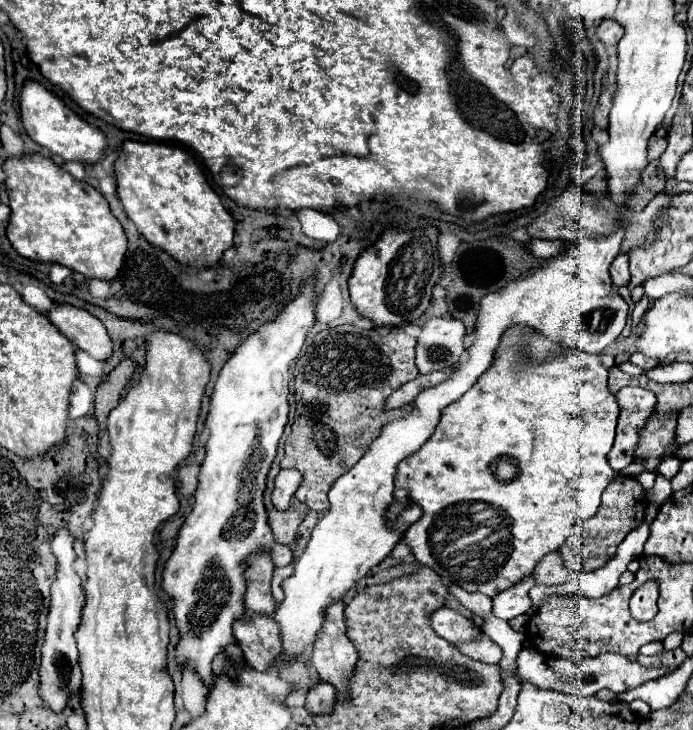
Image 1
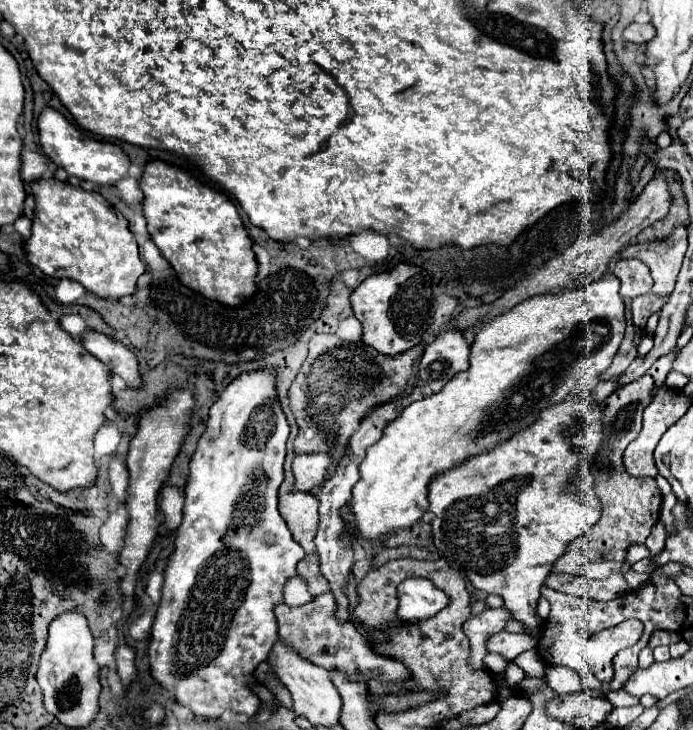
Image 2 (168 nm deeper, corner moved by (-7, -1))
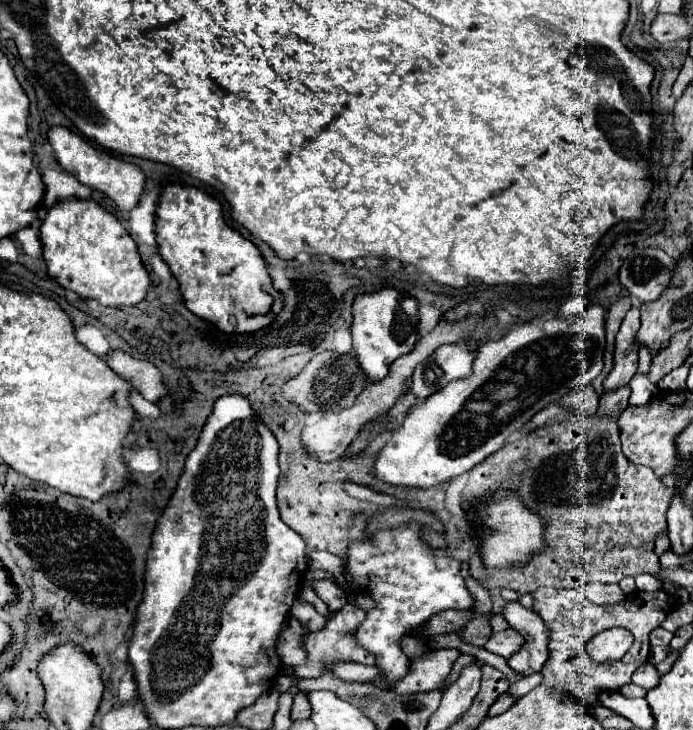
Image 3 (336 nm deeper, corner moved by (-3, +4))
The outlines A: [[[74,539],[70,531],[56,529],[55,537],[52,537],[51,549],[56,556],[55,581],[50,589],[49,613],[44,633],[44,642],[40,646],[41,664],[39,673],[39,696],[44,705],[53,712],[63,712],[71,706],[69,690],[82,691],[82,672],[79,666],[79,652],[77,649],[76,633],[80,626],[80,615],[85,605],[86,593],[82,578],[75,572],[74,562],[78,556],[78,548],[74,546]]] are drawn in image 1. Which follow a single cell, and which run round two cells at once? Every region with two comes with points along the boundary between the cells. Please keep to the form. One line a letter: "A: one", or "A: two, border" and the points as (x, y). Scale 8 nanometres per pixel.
A: one

